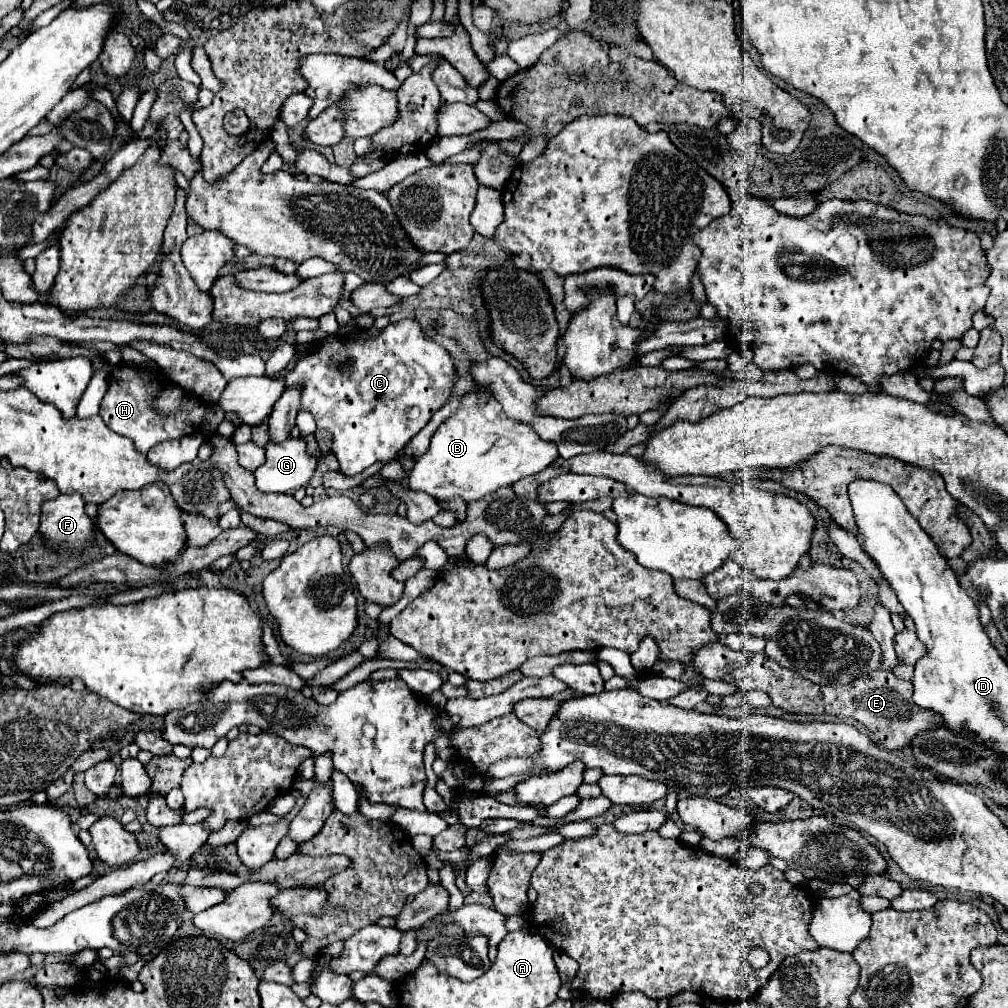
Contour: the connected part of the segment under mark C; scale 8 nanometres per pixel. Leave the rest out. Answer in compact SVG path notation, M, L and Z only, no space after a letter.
M406 318L406 320L392 322L392 324L388 324L384 330L380 330L378 336L362 338L364 334L366 334L366 330L356 328L354 332L344 334L344 336L336 334L334 338L328 338L328 340L316 340L316 342L312 342L310 350L306 350L306 352L296 360L296 364L294 364L292 370L284 368L284 370L276 376L276 380L284 380L286 388L294 388L294 386L300 388L300 410L308 410L308 412L314 416L316 426L322 428L322 430L328 430L328 432L332 434L332 452L334 452L334 456L336 456L338 462L340 462L340 472L342 472L344 476L356 476L356 474L364 472L366 468L370 468L370 466L376 464L376 462L388 464L388 462L396 460L398 452L400 452L400 450L430 422L430 418L446 404L448 396L452 394L454 384L458 382L458 368L456 368L456 360L452 358L452 354L450 354L446 348L442 348L440 344L436 344L432 338L428 338L428 336L422 332L422 326L420 326L416 320Z

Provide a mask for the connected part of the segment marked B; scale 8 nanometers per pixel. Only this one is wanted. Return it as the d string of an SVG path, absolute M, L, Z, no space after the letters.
M466 394L462 406L434 432L430 448L420 456L410 472L410 488L426 492L440 502L462 498L466 504L484 498L498 488L512 486L520 478L532 476L548 468L558 456L554 442L544 442L540 436L518 420L512 420L500 408L500 402L490 400L484 408L476 406L476 396Z

